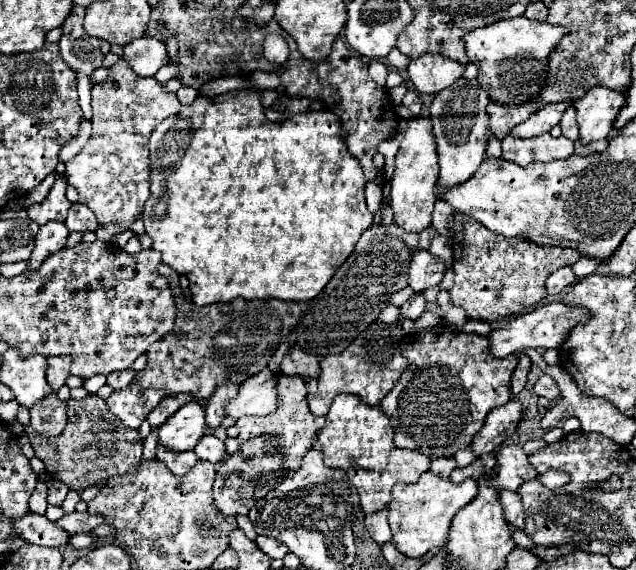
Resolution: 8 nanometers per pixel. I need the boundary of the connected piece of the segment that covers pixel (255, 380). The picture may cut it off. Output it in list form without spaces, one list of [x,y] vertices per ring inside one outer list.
[[[270,369],[256,373],[246,379],[240,387],[240,393],[226,403],[226,417],[244,417],[244,415],[268,415],[276,411],[276,375]]]

